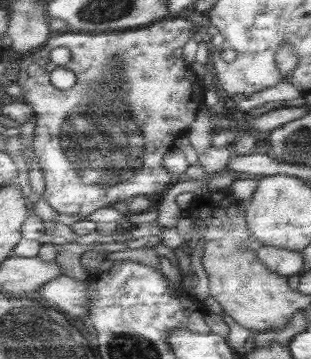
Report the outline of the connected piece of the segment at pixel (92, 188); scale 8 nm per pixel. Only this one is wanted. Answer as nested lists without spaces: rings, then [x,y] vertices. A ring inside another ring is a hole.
[[[168,17],[160,22],[155,22],[150,26],[146,26],[147,29],[137,29],[137,31],[119,31],[119,33],[98,33],[92,34],[87,32],[73,32],[68,31],[60,34],[54,34],[48,41],[48,44],[41,48],[38,52],[21,56],[22,62],[20,63],[19,75],[20,79],[18,83],[22,85],[25,90],[24,98],[28,104],[30,104],[36,112],[37,117],[37,129],[36,129],[36,141],[34,142],[35,154],[39,158],[39,164],[45,172],[45,178],[47,182],[47,191],[44,195],[46,201],[59,213],[63,215],[79,215],[83,220],[87,217],[91,217],[95,211],[103,209],[103,207],[112,206],[117,201],[129,201],[131,198],[139,196],[153,196],[154,194],[160,194],[161,196],[171,187],[177,180],[177,176],[167,171],[165,167],[165,158],[169,152],[173,152],[176,149],[175,143],[177,139],[186,135],[191,131],[192,126],[197,122],[197,117],[202,111],[205,105],[205,95],[209,90],[208,85],[204,85],[202,79],[191,68],[191,65],[187,64],[185,59],[181,58],[180,52],[191,41],[194,32],[197,28],[195,22],[186,19],[185,17]],[[57,47],[68,47],[72,52],[71,60],[65,65],[68,69],[71,69],[76,74],[78,80],[76,84],[67,89],[67,91],[61,91],[57,89],[51,82],[51,71],[55,71],[58,65],[51,61],[51,51],[57,49]],[[33,63],[41,63],[47,72],[38,77],[31,77],[27,74],[27,69],[33,65]]]

